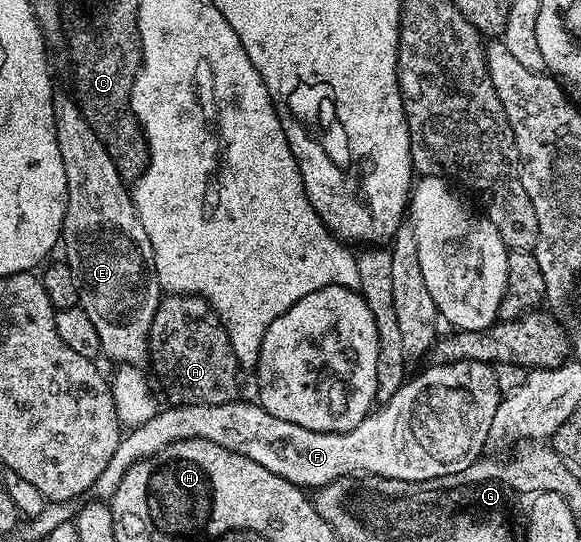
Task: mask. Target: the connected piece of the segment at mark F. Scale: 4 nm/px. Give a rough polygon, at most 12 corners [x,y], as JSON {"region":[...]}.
{"region":[[430,364],[346,433],[259,403],[162,408],[90,496],[207,439],[305,491],[367,473],[426,481],[486,452],[492,364]]}

